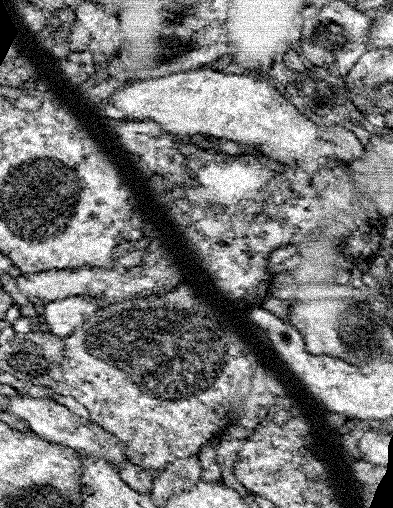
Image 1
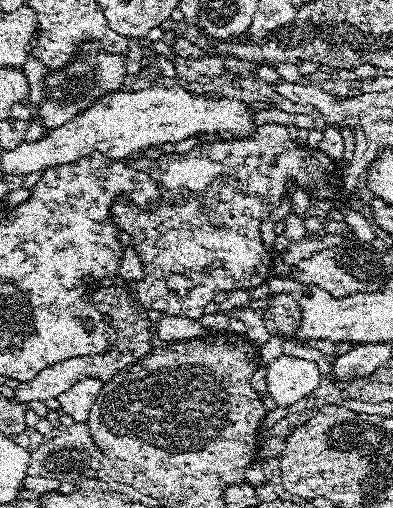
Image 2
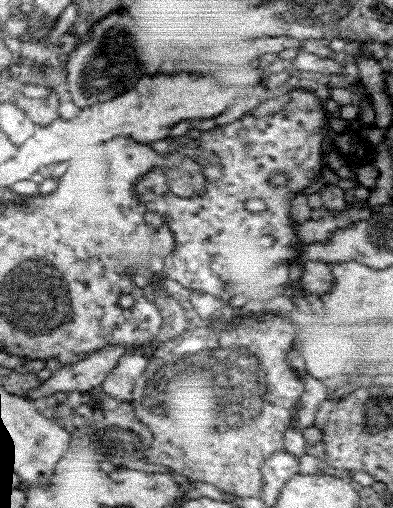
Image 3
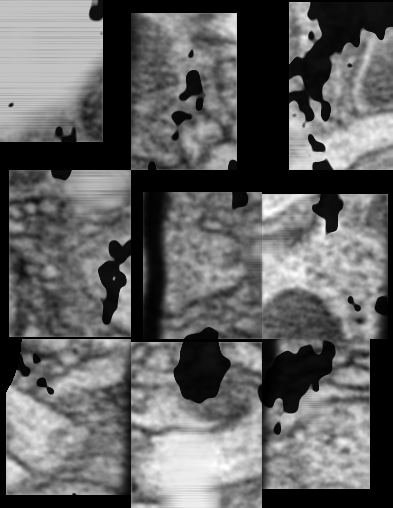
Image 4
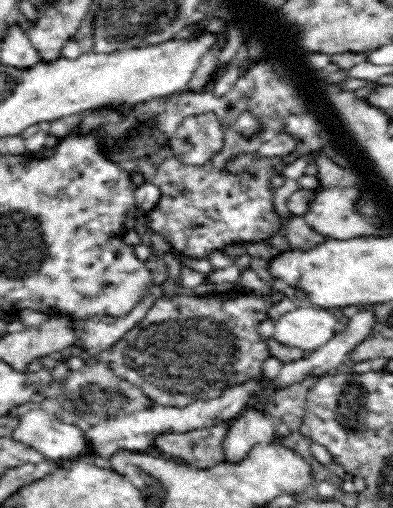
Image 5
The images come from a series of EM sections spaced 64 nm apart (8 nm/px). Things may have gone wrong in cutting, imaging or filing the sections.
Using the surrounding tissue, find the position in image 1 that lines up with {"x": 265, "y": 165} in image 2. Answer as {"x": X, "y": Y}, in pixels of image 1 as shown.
{"x": 309, "y": 195}

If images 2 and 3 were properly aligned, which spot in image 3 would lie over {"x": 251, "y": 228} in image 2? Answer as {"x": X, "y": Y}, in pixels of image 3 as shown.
{"x": 288, "y": 205}

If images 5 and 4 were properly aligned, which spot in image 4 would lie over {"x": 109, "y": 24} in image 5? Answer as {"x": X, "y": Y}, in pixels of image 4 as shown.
{"x": 372, "y": 86}

